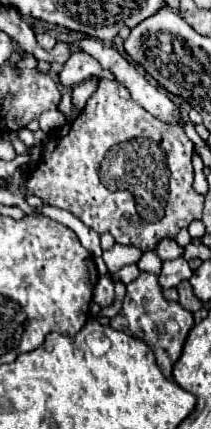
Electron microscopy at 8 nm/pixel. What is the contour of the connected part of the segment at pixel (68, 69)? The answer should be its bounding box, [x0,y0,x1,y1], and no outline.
[59,48,115,90]

